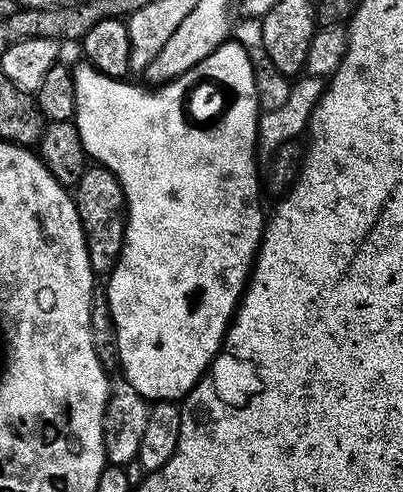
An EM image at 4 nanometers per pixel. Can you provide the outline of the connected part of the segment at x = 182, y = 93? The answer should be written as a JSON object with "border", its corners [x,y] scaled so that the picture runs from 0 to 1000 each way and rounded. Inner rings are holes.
{"border":[[[561,83],[546,87],[533,100],[533,108],[524,108],[514,116],[504,116],[504,124],[494,124],[494,132],[484,132],[474,140],[464,140],[464,148],[454,148],[444,157],[434,157],[422,169],[402,169],[382,181],[360,181],[370,185],[347,185],[335,171],[320,169],[310,161],[280,161],[273,152],[261,152],[251,144],[238,144],[218,124],[201,124],[194,136],[179,138],[181,163],[186,165],[186,230],[181,242],[196,262],[196,278],[206,287],[206,303],[213,317],[223,325],[238,327],[248,337],[261,339],[288,358],[300,370],[300,380],[310,386],[310,417],[315,423],[315,443],[310,449],[310,496],[300,508],[300,520],[290,524],[290,535],[280,549],[268,553],[270,567],[270,600],[266,598],[266,614],[270,620],[270,644],[280,652],[280,669],[285,675],[285,730],[300,738],[300,754],[308,776],[315,776],[352,803],[362,815],[449,815],[467,803],[469,793],[499,772],[501,762],[516,756],[529,728],[538,724],[538,715],[548,711],[548,699],[558,693],[558,677],[568,669],[568,659],[578,654],[578,636],[588,630],[591,616],[598,614],[598,600],[608,591],[608,579],[618,571],[618,561],[628,549],[628,528],[638,522],[638,508],[648,502],[648,480],[658,467],[663,451],[660,431],[648,431],[648,380],[638,374],[638,315],[643,317],[643,293],[638,289],[638,246],[643,240],[643,220],[638,215],[638,191],[633,189],[633,157],[628,154],[628,120],[623,112],[608,106],[608,96],[598,87],[578,87],[581,83]]]}

